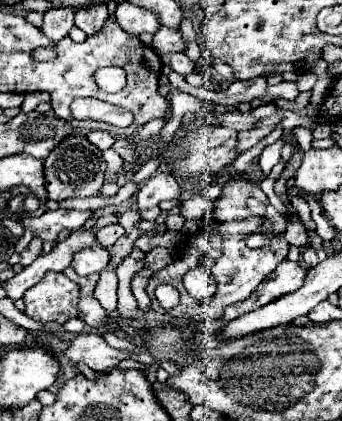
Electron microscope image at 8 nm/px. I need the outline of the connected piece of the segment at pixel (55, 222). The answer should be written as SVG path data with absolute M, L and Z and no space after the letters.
M58 208L54 212L48 210L40 218L24 218L24 222L20 222L20 224L24 228L32 230L32 234L42 238L42 240L56 240L60 230L64 230L64 228L72 228L72 230L82 228L90 216L92 216L90 212Z

